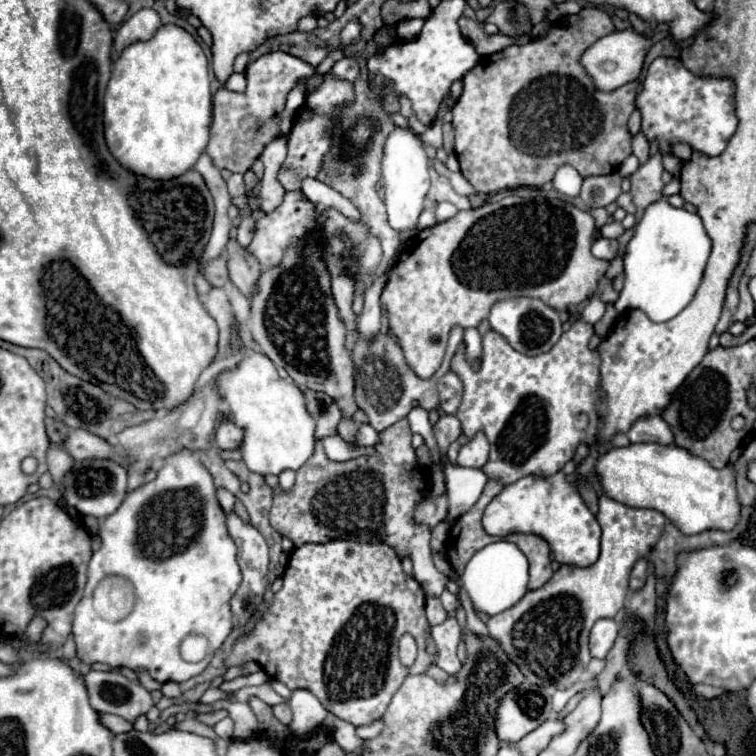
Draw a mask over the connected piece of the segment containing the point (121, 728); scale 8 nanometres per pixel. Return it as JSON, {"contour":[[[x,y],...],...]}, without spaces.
{"contour":[[[102,713],[100,715],[100,723],[104,727],[108,727],[112,733],[124,733],[124,731],[132,729],[132,725],[126,719],[122,719],[118,715],[112,715],[112,713]]]}

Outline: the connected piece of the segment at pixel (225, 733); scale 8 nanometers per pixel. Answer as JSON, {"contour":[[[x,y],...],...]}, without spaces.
{"contour":[[[224,717],[222,721],[218,721],[218,723],[214,725],[214,731],[216,731],[218,737],[230,739],[230,737],[232,737],[232,731],[234,731],[234,721],[232,721],[230,717]]]}

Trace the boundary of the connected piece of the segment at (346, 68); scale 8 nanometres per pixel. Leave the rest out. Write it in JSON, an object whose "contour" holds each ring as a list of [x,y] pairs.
{"contour":[[[344,57],[342,61],[338,61],[332,71],[338,79],[348,79],[348,81],[356,81],[358,75],[360,75],[360,67],[358,67],[358,61],[356,57]]]}

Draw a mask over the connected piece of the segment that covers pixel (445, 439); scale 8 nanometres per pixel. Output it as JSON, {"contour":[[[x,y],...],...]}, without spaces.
{"contour":[[[440,415],[440,419],[436,421],[434,425],[434,435],[436,435],[436,441],[440,445],[440,453],[442,453],[442,459],[446,461],[446,449],[452,441],[456,441],[456,437],[460,435],[460,421],[456,419],[456,415]]]}

